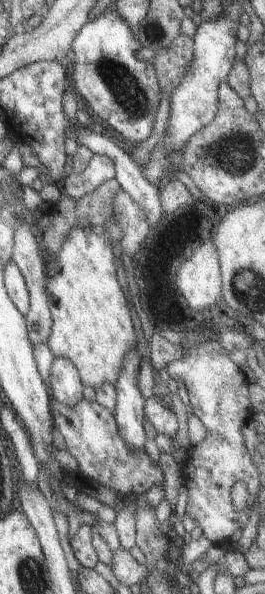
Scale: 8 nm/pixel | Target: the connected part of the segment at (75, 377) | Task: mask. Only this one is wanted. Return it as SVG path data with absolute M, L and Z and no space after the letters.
M57 357L51 369L52 395L66 405L79 405L85 399L85 385L81 371L71 359Z

